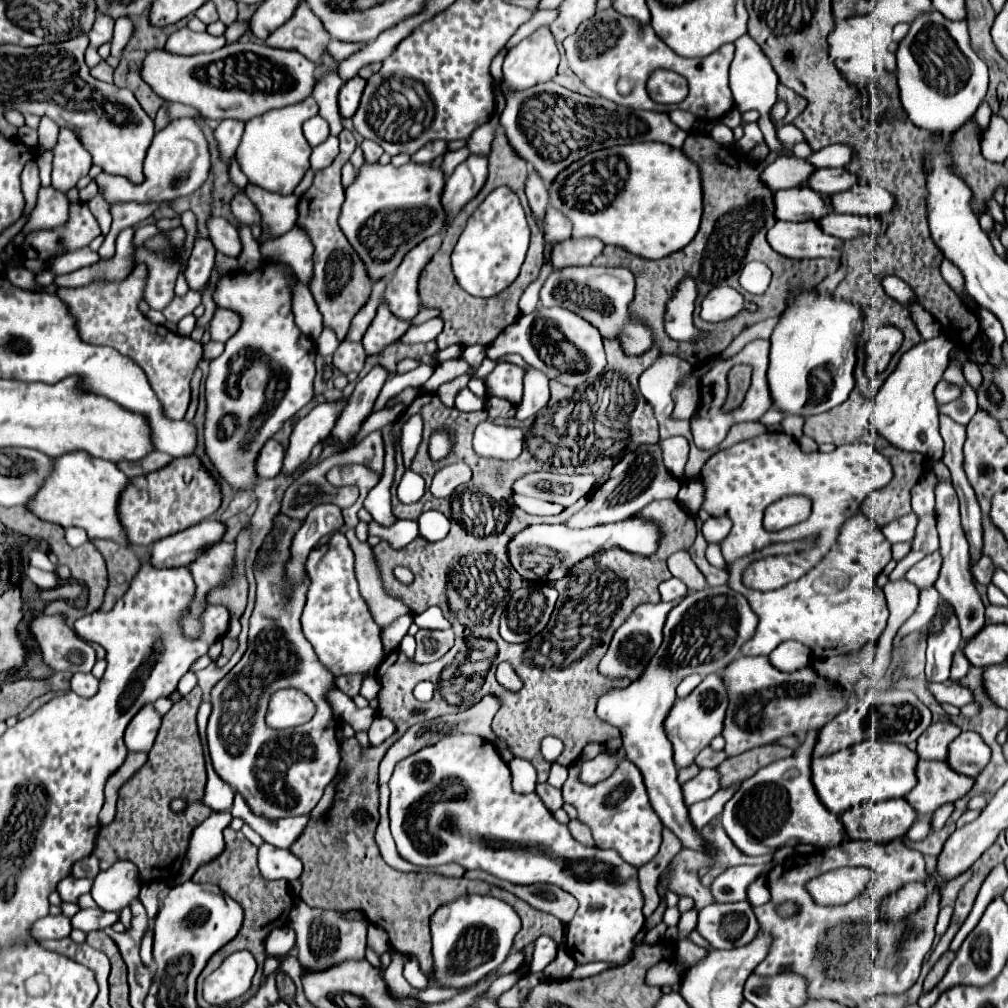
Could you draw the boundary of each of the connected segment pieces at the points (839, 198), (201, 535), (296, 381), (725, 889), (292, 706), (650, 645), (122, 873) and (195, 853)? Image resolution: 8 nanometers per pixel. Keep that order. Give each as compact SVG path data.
M858 183L846 191L828 195L828 205L834 213L878 215L888 213L894 207L894 201L892 195L882 187L870 187L866 183Z
M202 521L184 531L168 535L150 547L150 565L162 567L186 567L208 545L220 541L224 525L220 521Z
M264 261L256 273L232 273L228 277L220 277L218 289L214 293L214 301L218 307L234 309L244 317L240 331L236 337L226 341L224 353L210 363L210 371L206 377L206 419L204 419L204 451L214 465L216 473L230 483L236 491L250 491L256 481L256 459L264 443L290 419L294 417L314 395L312 381L316 375L314 343L300 333L294 323L292 313L292 277L290 267L274 265L272 261Z
M772 863L768 865L738 865L724 869L710 886L715 902L736 903L746 899L748 885L764 871L768 871Z
M282 689L272 695L266 721L272 729L288 729L306 723L312 715L314 705L308 695L296 689Z
M676 599L676 601L670 601L670 603L644 603L644 605L638 605L632 613L630 613L630 617L624 621L624 625L620 625L618 629L616 629L616 633L614 633L614 637L612 637L612 643L610 643L610 647L608 647L608 651L606 651L606 655L600 659L600 663L598 663L598 671L600 671L600 675L604 675L604 677L608 677L608 679L630 679L630 681L638 681L640 679L640 675L642 675L642 671L646 669L646 665L648 665L648 661L654 657L654 653L658 651L658 647L660 647L660 643L662 643L662 627L664 627L664 621L666 621L666 615L670 613L670 609L672 607L676 607L678 605L678 601L682 601L682 599Z
M130 861L114 863L108 871L100 871L94 879L92 899L104 911L120 911L138 897L142 879L138 869Z
M228 811L224 813L212 813L206 821L202 821L190 837L188 853L182 861L182 871L176 877L174 883L188 881L198 867L214 861L224 851L224 837L222 831L230 825L232 815Z

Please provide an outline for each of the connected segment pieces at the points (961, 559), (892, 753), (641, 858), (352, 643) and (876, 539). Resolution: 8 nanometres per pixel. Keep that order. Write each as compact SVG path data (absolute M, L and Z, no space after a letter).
M938 481L934 495L936 495L936 529L938 529L938 537L940 537L938 551L942 555L940 577L936 579L934 587L940 591L940 595L946 601L952 601L952 605L956 605L956 617L960 621L962 639L968 641L984 627L984 605L982 605L982 599L980 599L976 587L972 585L972 577L970 577L972 573L970 573L970 565L968 565L968 541L966 541L964 529L960 525L958 495L950 481Z
M864 739L858 745L840 749L826 757L812 759L812 785L826 809L840 815L842 811L860 805L864 801L886 801L904 797L912 785L916 785L916 761L918 755L906 745L882 743L874 739Z
M622 759L608 779L596 785L584 785L576 777L576 769L580 769L580 761L574 761L568 769L570 769L570 777L562 787L562 799L564 803L576 807L578 821L590 827L596 847L616 849L620 857L632 867L646 865L658 853L662 841L660 837L662 821L658 819L658 815L654 813L648 801L640 771L628 759Z
M336 531L326 545L316 547L308 557L308 601L302 615L302 631L312 643L320 663L332 675L370 673L382 661L380 627L370 615L366 601L358 591L354 575L354 555L348 539Z
M858 513L844 521L834 547L822 557L820 565L812 567L804 577L780 589L762 593L742 585L740 579L746 565L761 558L764 558L764 553L754 551L734 561L728 569L728 587L742 593L752 611L758 615L756 633L742 645L742 655L768 655L780 643L792 639L806 645L812 651L812 659L824 659L832 655L854 653L868 641L878 641L888 621L888 607L884 591L876 585L876 577L882 573L892 555L890 543L884 539L880 527L868 517Z

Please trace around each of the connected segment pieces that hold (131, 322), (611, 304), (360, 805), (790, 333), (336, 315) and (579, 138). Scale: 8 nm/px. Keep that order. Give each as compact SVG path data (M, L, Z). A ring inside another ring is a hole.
M140 265L124 281L92 281L82 287L60 287L56 297L68 307L68 313L76 321L80 339L90 345L108 345L122 355L134 359L146 373L150 387L162 403L168 419L182 419L190 403L190 379L202 357L202 345L190 337L170 333L162 325L152 325L140 311L138 303L146 285L146 267Z
M566 267L552 271L540 289L542 307L564 307L590 321L604 337L622 333L624 351L628 355L644 353L652 343L652 333L646 325L632 319L628 305L634 297L634 277L624 267Z
M366 791L362 795L350 795L348 801L336 801L324 817L320 819L310 819L306 829L302 831L300 839L296 839L292 843L292 853L296 857L300 857L300 861L304 863L304 871L300 875L302 881L302 891L300 891L300 899L310 905L310 907L322 907L322 909L356 909L362 911L366 915L366 919L378 927L382 927L388 933L390 945L394 945L394 951L402 953L402 955L416 955L420 959L420 967L424 973L428 973L428 969L432 967L432 955L430 955L430 915L436 911L436 907L446 905L450 901L456 901L462 895L490 895L496 897L508 905L514 907L514 911L518 913L520 921L522 921L522 929L536 929L536 935L542 935L546 929L546 935L550 935L554 941L564 941L564 925L548 915L548 913L540 913L538 909L532 909L528 903L520 901L518 897L514 897L512 893L488 885L484 881L468 881L468 879L450 879L438 873L402 873L392 869L390 865L384 863L384 859L380 857L380 851L376 849L376 841L374 841L374 829L376 829L376 821L378 821L378 791Z
M816 293L796 297L796 305L788 309L770 337L770 367L768 389L772 407L790 413L812 417L844 403L854 387L856 337L864 329L864 313L854 303L838 301Z
M344 129L340 133L338 157L332 161L332 165L328 165L326 169L320 169L316 173L312 187L300 197L298 219L296 219L296 225L300 229L306 229L308 237L314 245L314 257L312 257L314 273L308 283L308 289L310 289L310 293L322 313L324 327L332 329L336 333L338 341L344 341L348 327L350 327L350 321L366 305L366 301L370 299L370 293L372 293L372 279L368 277L364 261L352 249L352 245L348 243L348 239L344 237L344 233L338 227L340 205L344 201L344 187L340 183L340 169L350 159L354 149L356 149L356 139L350 131Z
M554 81L540 83L522 91L510 91L506 95L506 111L500 115L500 125L506 127L508 141L520 157L524 157L546 183L566 169L572 161L598 151L602 147L658 141L674 149L680 149L688 133L678 129L668 113L654 113L616 105L604 97L586 97L560 87ZM532 97L540 97L538 101Z

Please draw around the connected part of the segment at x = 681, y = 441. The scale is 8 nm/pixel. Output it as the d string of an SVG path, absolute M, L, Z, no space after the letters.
M682 436L668 437L660 441L662 447L662 459L664 467L672 473L682 477L684 475L684 465L688 459L688 441Z

